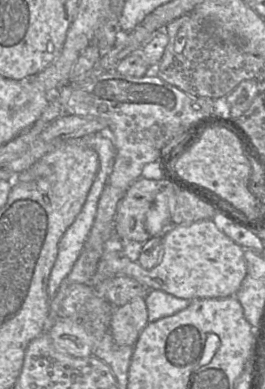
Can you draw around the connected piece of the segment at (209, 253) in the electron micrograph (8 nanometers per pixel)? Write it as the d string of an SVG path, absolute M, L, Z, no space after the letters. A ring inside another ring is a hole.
M212 219L170 226L162 234L160 262L151 269L135 262L134 271L143 279L143 285L188 300L235 296L247 274L244 249L219 230Z

